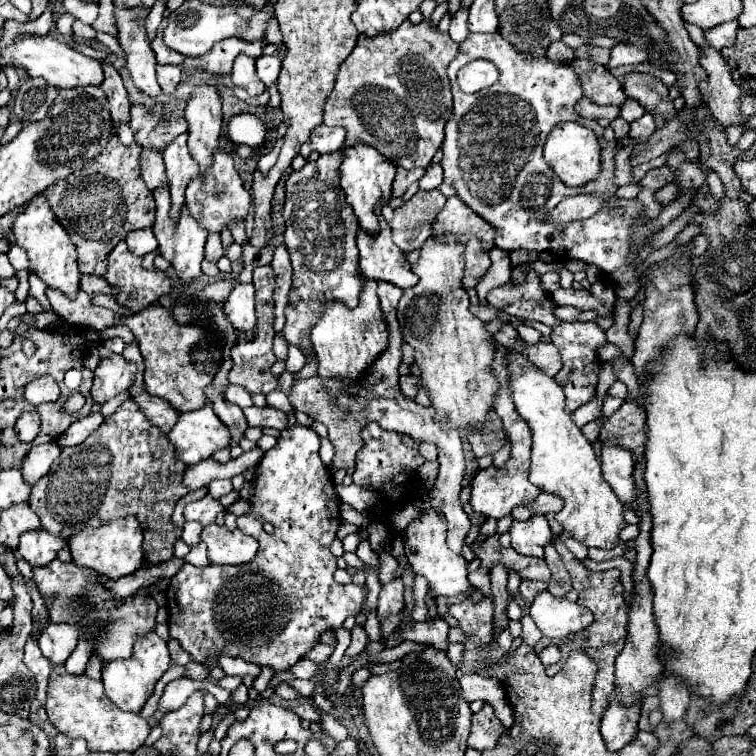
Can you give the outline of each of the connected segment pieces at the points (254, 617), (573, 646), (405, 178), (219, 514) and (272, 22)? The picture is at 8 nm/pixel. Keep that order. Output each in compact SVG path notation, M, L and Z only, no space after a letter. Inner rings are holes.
M299 424L285 428L275 448L265 452L265 458L257 466L257 478L253 486L255 496L251 500L251 514L239 516L237 526L245 534L255 536L255 540L259 542L255 558L249 564L241 566L215 566L205 570L199 570L185 562L181 570L171 578L169 588L165 590L169 610L169 632L171 638L177 640L181 648L191 656L191 660L199 664L205 664L209 656L215 658L225 652L227 656L243 658L245 662L257 666L289 670L295 662L299 662L305 656L305 652L319 644L325 632L335 632L349 616L355 616L361 610L365 590L354 583L341 586L333 580L337 560L327 548L335 540L337 530L341 526L341 500L333 492L329 470L319 458L319 436L311 428ZM259 516L261 520L271 522L275 526L275 532L267 534L261 526Z
M557 540L553 544L555 544L557 552L561 554L563 562L565 562L565 568L567 568L567 572L571 576L571 586L579 592L579 600L577 602L593 612L595 622L589 628L585 628L585 632L577 632L571 640L542 637L535 645L535 651L539 655L542 649L548 645L556 645L563 651L562 659L547 668L549 676L557 674L563 668L565 661L573 650L585 652L599 666L599 672L595 676L595 686L593 686L593 712L595 712L597 718L603 718L605 710L609 708L609 694L615 688L615 658L619 656L621 648L625 646L625 632L627 632L627 622L629 622L627 606L625 606L625 600L623 600L623 586L621 586L621 580L619 580L621 572L619 570L609 570L609 572L601 572L601 574L589 572L585 568L585 564L577 562L571 556L571 552L567 550L563 540Z
M397 168L397 176L395 176L395 182L393 182L393 190L391 190L393 198L403 196L403 194L405 194L405 190L407 190L413 182L417 182L423 174L425 174L425 170L421 170L421 168L415 168L415 170Z
M205 496L205 498L185 506L185 518L201 522L203 526L223 524L225 522L225 506L219 500Z
M269 18L269 24L267 24L267 40L269 44L281 44L281 32L279 32L279 22L277 18Z

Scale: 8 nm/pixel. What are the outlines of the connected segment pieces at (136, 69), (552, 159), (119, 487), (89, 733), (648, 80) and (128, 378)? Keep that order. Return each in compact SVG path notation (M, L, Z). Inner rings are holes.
M115 6L114 14L119 28L117 40L123 48L127 70L133 78L135 88L153 98L159 96L161 86L157 84L157 74L155 74L157 62L145 32L145 20L149 12L145 8L122 9Z
M573 122L559 124L549 134L549 140L545 144L545 160L561 176L561 180L565 180L567 186L583 186L583 184L597 178L599 152L601 152L601 148L599 148L595 134L589 128L583 128L581 124L573 124Z
M125 400L111 416L103 420L103 424L91 432L81 444L63 448L59 460L51 466L51 500L29 500L33 512L41 518L41 524L53 536L61 536L69 540L73 534L81 532L83 528L99 528L99 524L117 520L123 516L135 516L141 524L145 542L143 542L143 556L147 564L161 564L173 558L173 544L181 538L181 528L171 522L173 508L179 498L183 498L189 490L183 484L185 464L175 458L175 446L167 440L165 434L157 432L145 414L137 408L135 400Z
M55 666L47 688L47 716L51 724L69 738L85 738L91 752L129 752L133 754L145 744L151 726L145 718L133 712L121 712L103 692L103 684L81 676L69 676L63 666Z
M627 74L623 78L623 90L651 114L659 114L663 118L669 118L673 114L677 116L673 100L669 100L669 88L649 74Z
M111 354L109 358L101 358L95 380L91 388L91 396L95 402L107 402L115 398L119 392L129 388L133 384L137 366L129 360L125 360L119 354Z

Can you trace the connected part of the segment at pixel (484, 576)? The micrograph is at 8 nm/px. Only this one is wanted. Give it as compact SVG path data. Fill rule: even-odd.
M479 568L479 570L473 570L469 572L469 582L473 586L479 586L483 594L489 594L491 598L491 588L489 588L489 572L485 572L485 568Z

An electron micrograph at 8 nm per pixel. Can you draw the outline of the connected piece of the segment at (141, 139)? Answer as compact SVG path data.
M131 106L131 130L135 134L135 142L141 148L153 148L163 152L169 142L173 142L179 134L187 132L187 120L171 120L169 124L161 124L161 120L147 112L145 106Z

